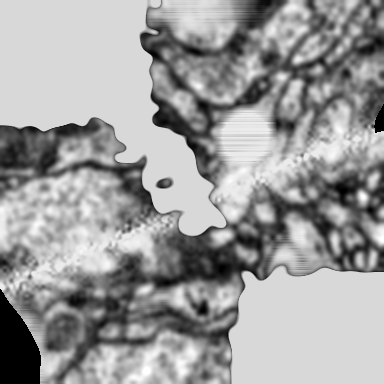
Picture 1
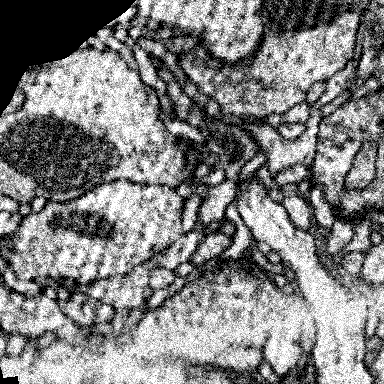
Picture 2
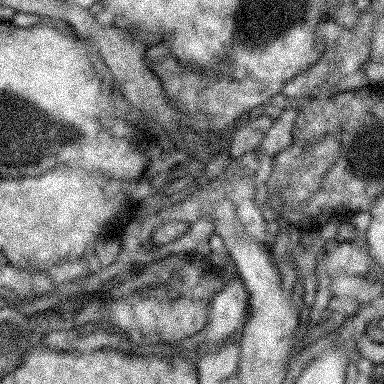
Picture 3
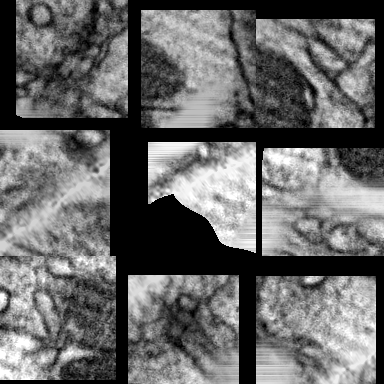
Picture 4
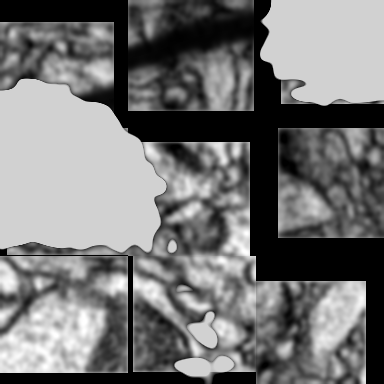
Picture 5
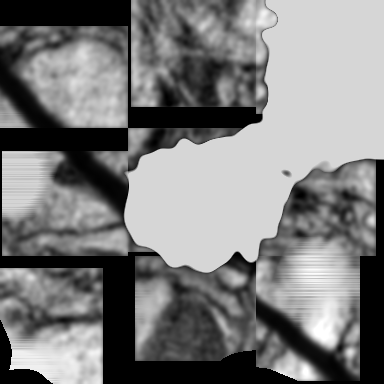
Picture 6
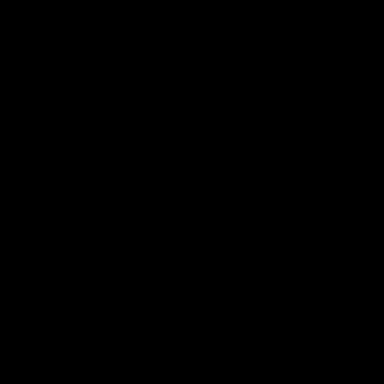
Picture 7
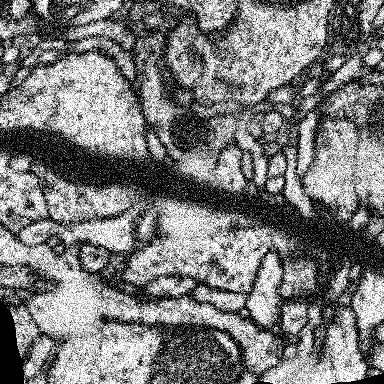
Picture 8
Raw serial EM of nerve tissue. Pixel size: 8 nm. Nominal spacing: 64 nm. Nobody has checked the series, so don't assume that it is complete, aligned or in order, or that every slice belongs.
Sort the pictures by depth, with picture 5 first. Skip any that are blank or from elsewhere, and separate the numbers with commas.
5, 4, 8, 6, 2, 3, 1

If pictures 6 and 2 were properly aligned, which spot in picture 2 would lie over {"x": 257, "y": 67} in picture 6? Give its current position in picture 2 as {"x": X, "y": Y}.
{"x": 291, "y": 106}

